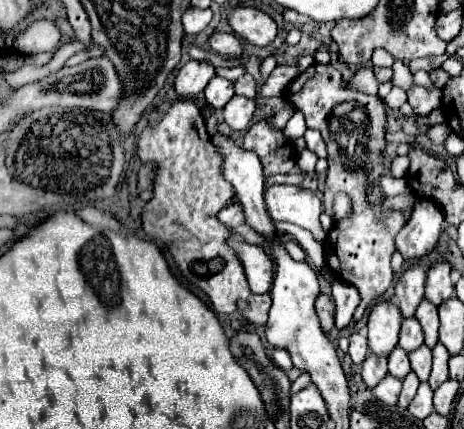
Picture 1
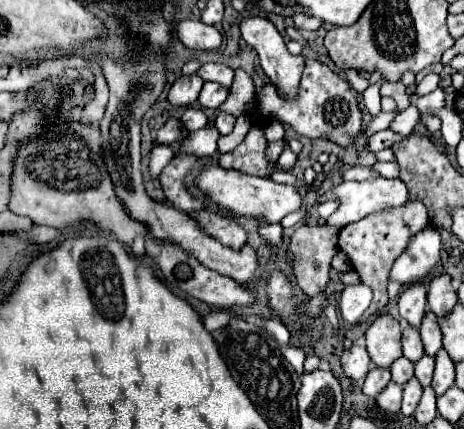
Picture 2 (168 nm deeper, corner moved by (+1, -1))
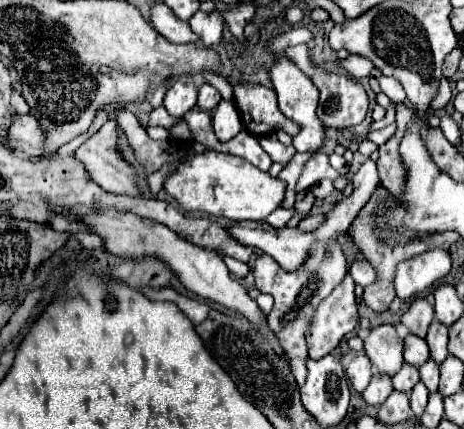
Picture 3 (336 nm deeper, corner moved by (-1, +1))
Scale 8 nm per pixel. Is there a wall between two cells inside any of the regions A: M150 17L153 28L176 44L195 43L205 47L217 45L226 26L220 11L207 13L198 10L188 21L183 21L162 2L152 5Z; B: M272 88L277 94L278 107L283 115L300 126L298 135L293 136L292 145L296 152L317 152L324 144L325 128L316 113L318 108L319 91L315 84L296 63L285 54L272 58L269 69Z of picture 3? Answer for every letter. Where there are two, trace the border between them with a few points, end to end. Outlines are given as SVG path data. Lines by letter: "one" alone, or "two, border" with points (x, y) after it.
A: two, border (188, 21), (190, 29), (199, 38), (200, 43)
B: one

